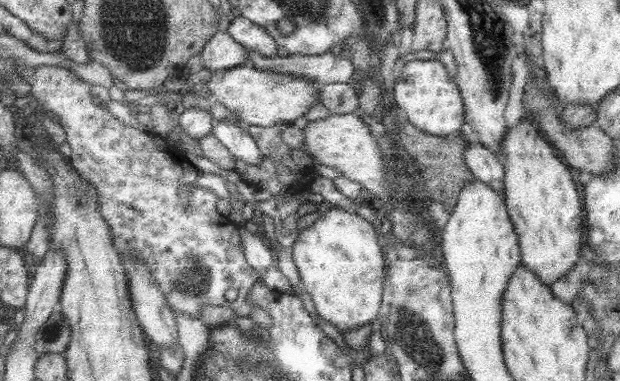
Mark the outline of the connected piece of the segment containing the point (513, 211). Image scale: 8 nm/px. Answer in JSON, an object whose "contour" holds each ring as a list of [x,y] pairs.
{"contour":[[[527,112],[515,124],[515,127],[507,128],[507,132],[505,142],[501,144],[501,155],[504,163],[501,163],[489,148],[480,144],[469,143],[469,148],[464,152],[465,165],[469,168],[469,172],[473,174],[475,181],[487,184],[489,188],[493,188],[497,193],[504,193],[505,208],[507,208],[507,214],[509,214],[518,236],[521,262],[547,288],[551,289],[552,284],[558,278],[564,280],[579,260],[579,250],[581,240],[583,240],[583,203],[581,203],[581,196],[577,194],[577,186],[569,168],[567,168],[567,164],[563,164],[555,155],[555,150],[543,138],[534,120]]]}

